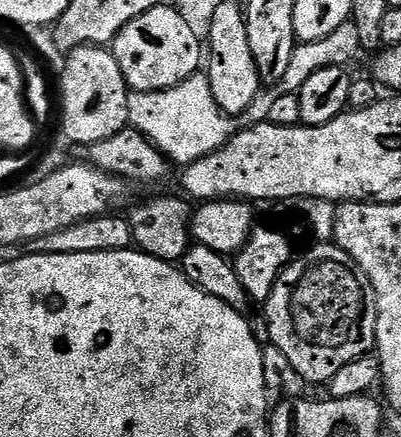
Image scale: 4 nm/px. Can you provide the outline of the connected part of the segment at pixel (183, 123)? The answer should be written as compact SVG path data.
M351 20L338 26L329 37L322 38L318 42L299 43L282 82L261 89L247 111L237 119L222 112L214 98L207 73L199 72L186 82L166 90L129 93L127 104L129 125L151 140L169 161L175 165L178 163L179 166L187 166L216 152L229 138L239 132L240 127L267 123L271 107L282 98L282 95L298 94L306 80L316 71L327 67L347 67L358 54L361 55L361 52L359 31Z

